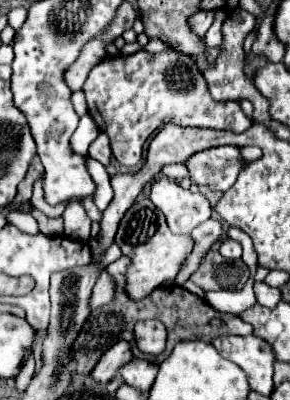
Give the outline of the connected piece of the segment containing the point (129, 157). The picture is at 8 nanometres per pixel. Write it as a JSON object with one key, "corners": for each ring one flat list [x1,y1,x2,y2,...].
{"corners":[[145,49,133,55,107,57,95,65,83,85,89,115,97,127,111,139,113,157,125,165,135,167,143,159,145,141,167,123,181,127,209,127,243,133,251,121,239,107,239,101,217,103,209,95,205,77,193,57,179,51,149,53]]}

